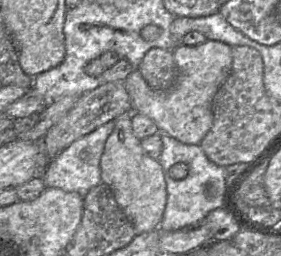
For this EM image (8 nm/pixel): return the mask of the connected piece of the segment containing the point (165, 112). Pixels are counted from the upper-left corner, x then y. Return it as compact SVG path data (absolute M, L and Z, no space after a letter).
M206 40L195 46L179 44L173 49L173 56L178 75L175 84L170 89L152 89L138 68L133 70L123 83L134 113L152 119L159 133L165 133L185 144L197 145L212 127L212 101L230 73L232 47L216 40Z

